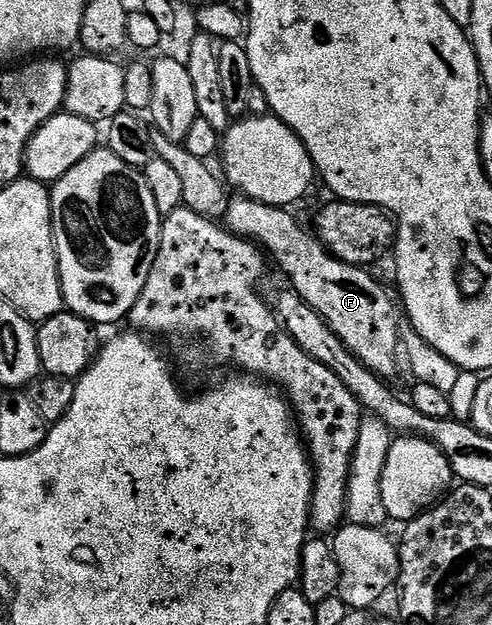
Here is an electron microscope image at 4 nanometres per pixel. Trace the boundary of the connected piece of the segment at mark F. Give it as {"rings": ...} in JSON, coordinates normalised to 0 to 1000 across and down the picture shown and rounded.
{"rings":[[[465,317],[463,368],[518,386],[593,445],[591,464],[612,474],[661,512],[709,560],[764,602],[797,610],[805,600],[805,566],[817,562],[817,518],[805,512],[809,485],[754,440],[756,434],[699,422],[659,395],[632,368],[610,363],[591,336],[551,331],[533,322]]]}

